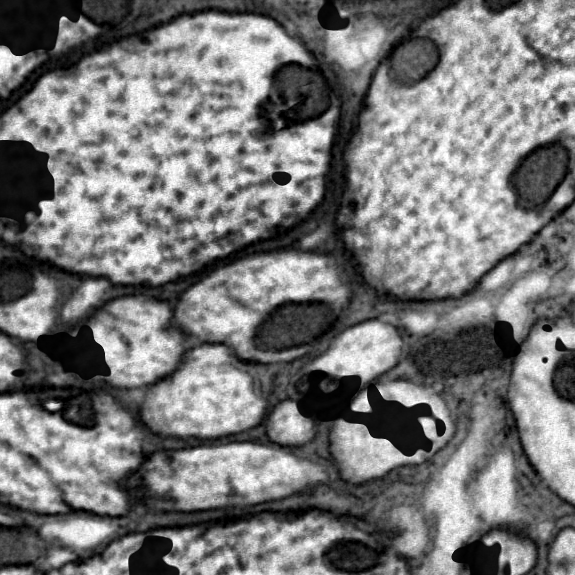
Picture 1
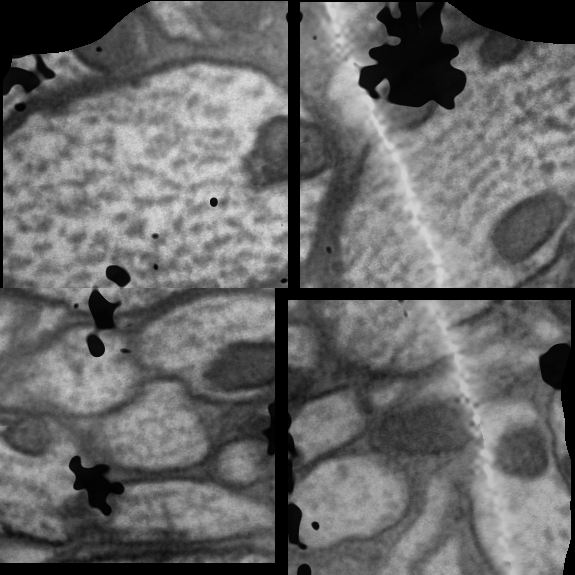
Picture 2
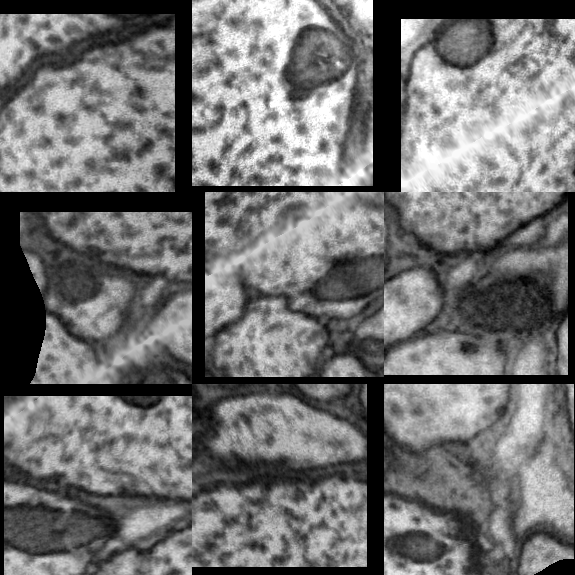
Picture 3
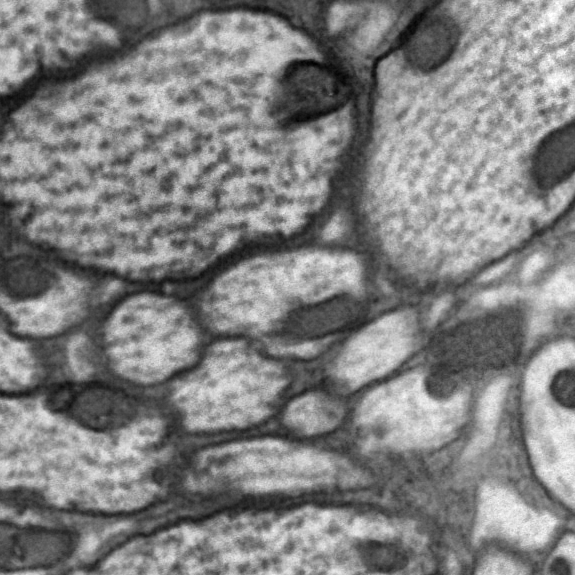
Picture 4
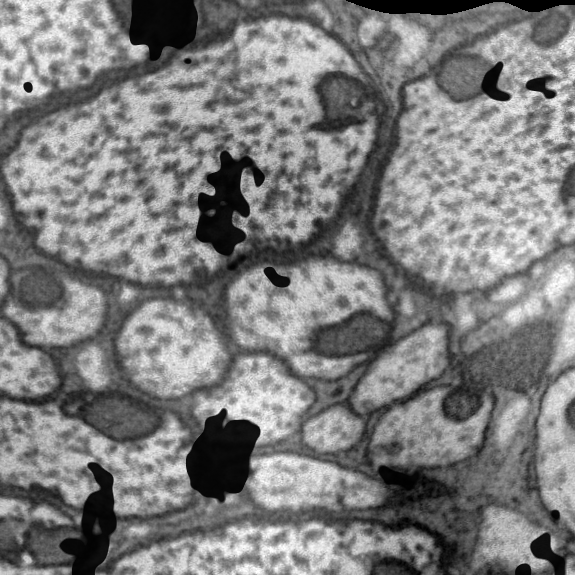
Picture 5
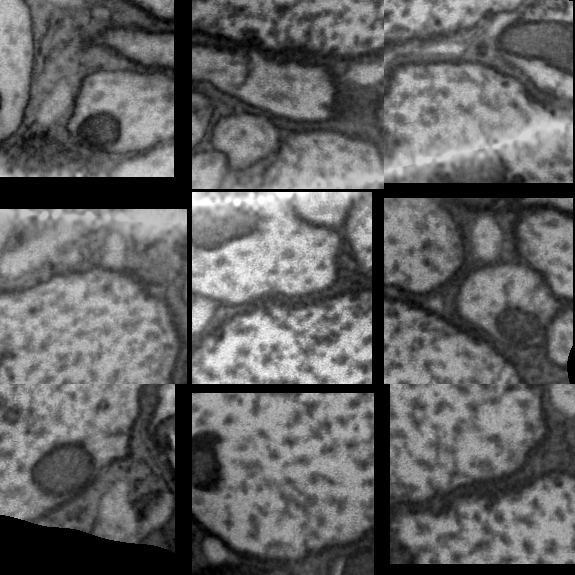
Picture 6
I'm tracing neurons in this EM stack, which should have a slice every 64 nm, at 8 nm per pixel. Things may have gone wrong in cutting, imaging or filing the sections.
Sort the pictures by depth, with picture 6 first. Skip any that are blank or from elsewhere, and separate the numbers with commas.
6, 5, 4, 3, 2, 1

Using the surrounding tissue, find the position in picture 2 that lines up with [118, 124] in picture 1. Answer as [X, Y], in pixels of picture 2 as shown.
[102, 166]

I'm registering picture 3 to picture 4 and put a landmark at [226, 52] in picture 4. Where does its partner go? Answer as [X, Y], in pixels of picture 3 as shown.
[249, 19]

